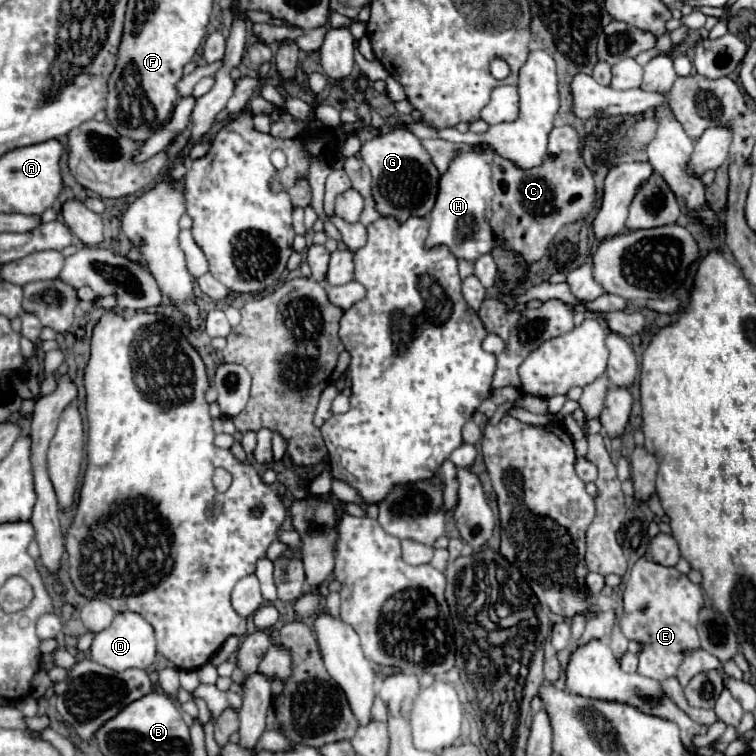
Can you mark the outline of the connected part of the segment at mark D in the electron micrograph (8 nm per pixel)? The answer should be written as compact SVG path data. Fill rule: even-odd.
M118 613L112 619L112 625L96 633L96 639L90 647L92 659L112 671L126 671L130 667L148 669L156 659L156 637L152 625L138 613Z

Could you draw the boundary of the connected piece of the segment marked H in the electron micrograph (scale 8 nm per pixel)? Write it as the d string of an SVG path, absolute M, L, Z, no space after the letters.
M478 147L474 151L458 151L456 159L448 165L448 171L440 175L440 191L436 197L436 207L430 215L430 233L426 247L448 245L458 259L476 261L480 255L490 253L490 201L492 201L492 147Z

